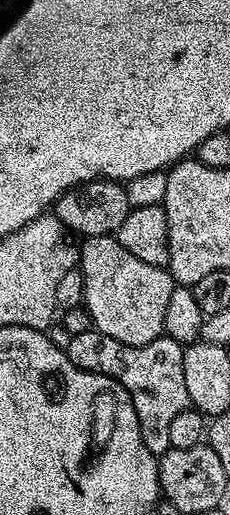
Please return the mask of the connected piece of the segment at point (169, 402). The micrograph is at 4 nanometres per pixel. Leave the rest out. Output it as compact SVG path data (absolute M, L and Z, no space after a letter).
M92 327L85 335L73 337L65 352L77 368L111 377L123 393L127 392L126 396L137 411L143 445L149 447L151 453L162 455L171 448L169 423L191 405L189 391L185 391L183 350L184 346L166 335L144 345L130 345Z

